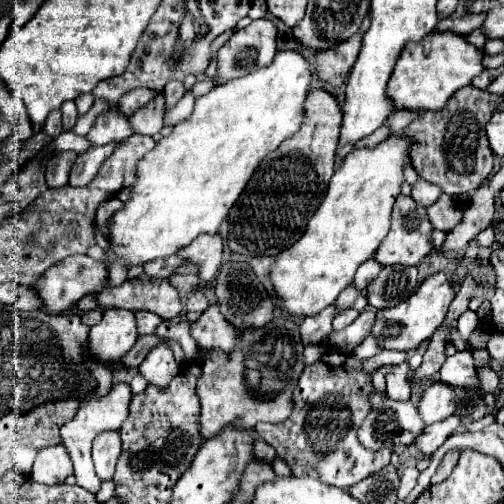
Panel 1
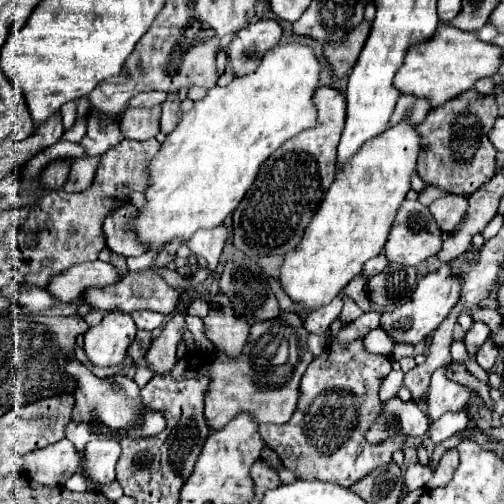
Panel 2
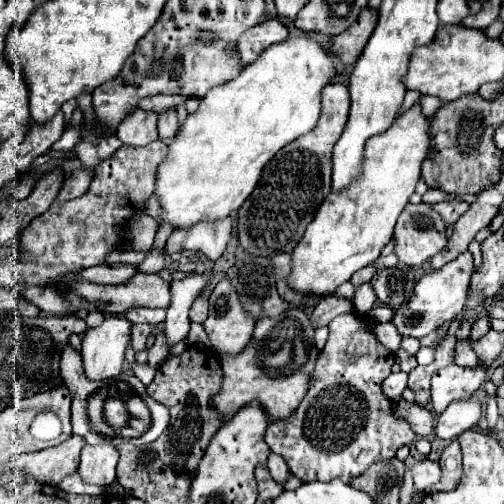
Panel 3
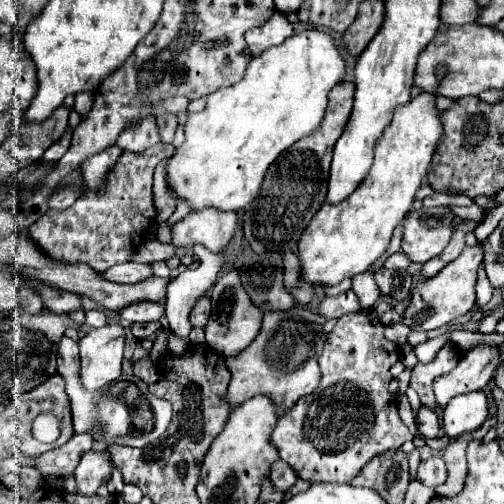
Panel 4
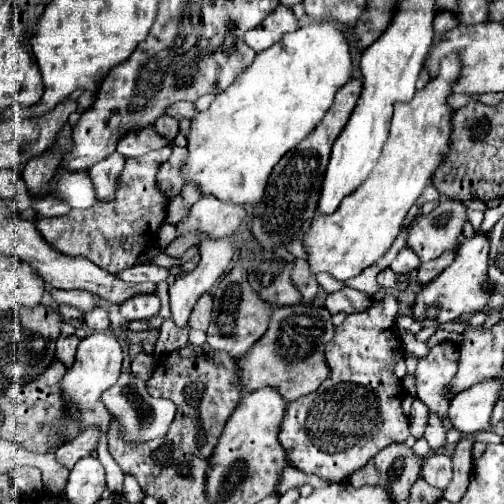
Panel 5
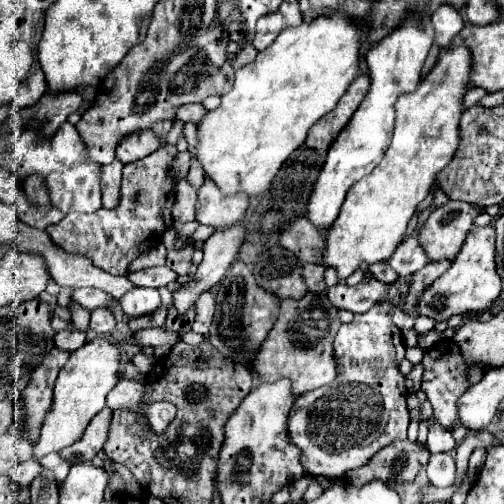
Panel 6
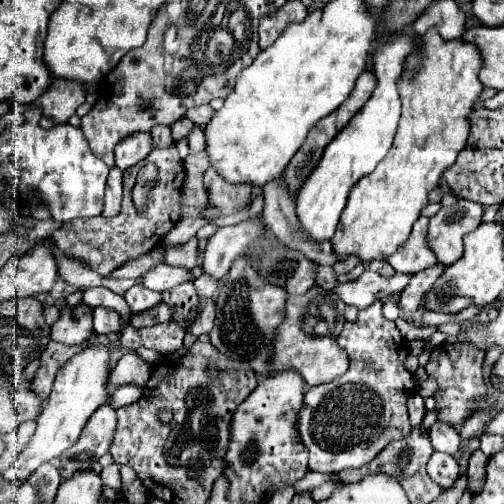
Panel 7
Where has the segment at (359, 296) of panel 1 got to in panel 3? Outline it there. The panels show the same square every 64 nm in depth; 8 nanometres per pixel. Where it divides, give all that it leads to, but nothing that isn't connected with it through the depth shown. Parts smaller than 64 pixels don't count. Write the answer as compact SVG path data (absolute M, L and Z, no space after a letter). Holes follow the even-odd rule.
M370 264L370 266L366 266L366 268L362 268L360 272L356 272L356 276L350 280L354 286L358 286L358 284L362 284L362 282L370 282L370 278L376 274L376 266L374 264ZM375 305L367 315L378 323L387 323L391 321L394 311L388 306Z

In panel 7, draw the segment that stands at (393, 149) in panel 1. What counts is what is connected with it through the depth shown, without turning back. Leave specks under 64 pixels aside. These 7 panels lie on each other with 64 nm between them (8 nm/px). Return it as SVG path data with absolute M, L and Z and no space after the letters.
M432 26L424 36L420 36L418 50L408 56L404 66L404 76L400 78L400 100L402 100L402 118L398 124L398 132L392 148L384 156L384 160L376 166L374 172L356 182L348 196L348 204L340 216L340 224L332 238L334 252L338 258L348 254L356 254L362 262L386 260L394 254L410 236L414 222L420 218L422 208L426 208L428 194L440 184L442 174L450 168L458 154L466 148L466 140L470 134L470 112L476 108L484 86L478 80L478 72L482 66L482 52L476 44L470 44L462 38L444 40L438 34L438 28Z

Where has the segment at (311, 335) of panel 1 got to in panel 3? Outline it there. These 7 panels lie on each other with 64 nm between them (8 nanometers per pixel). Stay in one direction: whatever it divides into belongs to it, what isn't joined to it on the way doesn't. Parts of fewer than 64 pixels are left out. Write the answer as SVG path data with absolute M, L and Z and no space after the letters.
M324 296L318 306L314 308L310 320L312 324L316 324L316 328L320 326L326 326L328 322L332 322L336 316L340 314L346 314L346 312L352 312L354 310L354 302L348 300L348 298L338 298L338 296Z

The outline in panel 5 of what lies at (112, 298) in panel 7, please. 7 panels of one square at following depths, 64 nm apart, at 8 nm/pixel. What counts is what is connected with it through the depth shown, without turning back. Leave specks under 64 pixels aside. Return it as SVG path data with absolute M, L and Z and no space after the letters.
M54 290L54 300L58 304L70 304L70 306L76 306L78 310L82 310L84 314L94 310L96 308L96 300L98 296L92 294L92 292L86 292L86 290Z

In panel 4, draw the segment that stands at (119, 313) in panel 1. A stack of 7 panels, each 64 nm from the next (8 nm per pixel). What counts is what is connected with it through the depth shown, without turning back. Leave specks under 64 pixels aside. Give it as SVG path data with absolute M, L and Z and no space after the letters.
M108 324L88 332L80 340L80 384L94 392L118 380L122 352L124 330L120 324Z

